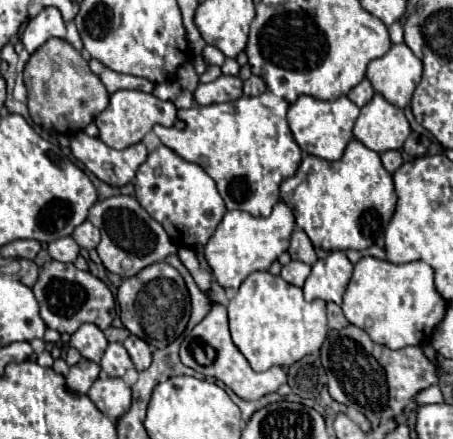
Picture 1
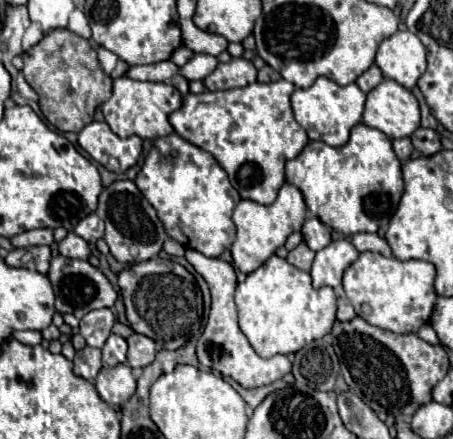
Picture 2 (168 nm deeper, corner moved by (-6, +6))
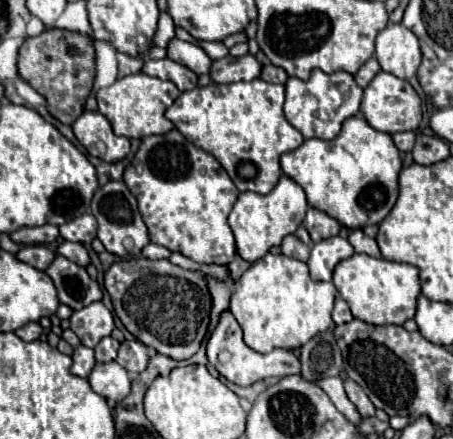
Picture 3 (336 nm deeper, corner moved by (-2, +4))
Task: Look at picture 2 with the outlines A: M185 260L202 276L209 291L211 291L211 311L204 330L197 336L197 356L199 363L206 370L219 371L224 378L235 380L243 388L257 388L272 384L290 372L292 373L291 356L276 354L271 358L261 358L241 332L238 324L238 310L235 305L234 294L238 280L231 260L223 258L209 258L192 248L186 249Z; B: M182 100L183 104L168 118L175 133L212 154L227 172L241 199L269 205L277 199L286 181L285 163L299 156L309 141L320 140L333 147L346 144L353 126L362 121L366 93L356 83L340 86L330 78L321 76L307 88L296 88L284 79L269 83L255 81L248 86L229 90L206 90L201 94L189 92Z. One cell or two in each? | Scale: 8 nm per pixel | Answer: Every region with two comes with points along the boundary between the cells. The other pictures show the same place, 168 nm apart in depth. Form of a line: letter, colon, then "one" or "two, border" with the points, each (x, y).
A: one
B: two, border (296, 88), (289, 96), (289, 103), (294, 119), (303, 128), (309, 140)

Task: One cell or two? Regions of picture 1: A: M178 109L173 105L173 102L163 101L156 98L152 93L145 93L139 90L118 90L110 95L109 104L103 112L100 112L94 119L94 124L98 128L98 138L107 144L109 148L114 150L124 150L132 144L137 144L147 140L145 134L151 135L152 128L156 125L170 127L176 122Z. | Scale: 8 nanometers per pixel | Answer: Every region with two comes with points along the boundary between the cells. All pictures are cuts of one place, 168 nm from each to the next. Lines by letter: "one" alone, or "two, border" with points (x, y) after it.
A: one

